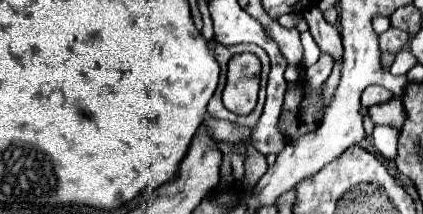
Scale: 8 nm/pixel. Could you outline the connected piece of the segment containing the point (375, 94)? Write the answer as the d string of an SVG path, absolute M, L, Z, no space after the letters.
M371 85L366 88L366 99L361 99L361 104L368 110L373 104L389 101L392 97L391 91L379 85Z

